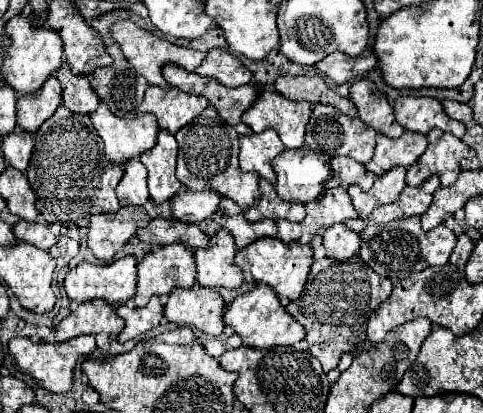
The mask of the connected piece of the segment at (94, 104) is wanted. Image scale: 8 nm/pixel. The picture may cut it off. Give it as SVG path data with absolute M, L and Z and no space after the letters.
M62 64L56 76L62 84L62 102L76 114L90 114L98 108L98 96L90 86L90 76L74 76L70 66Z

